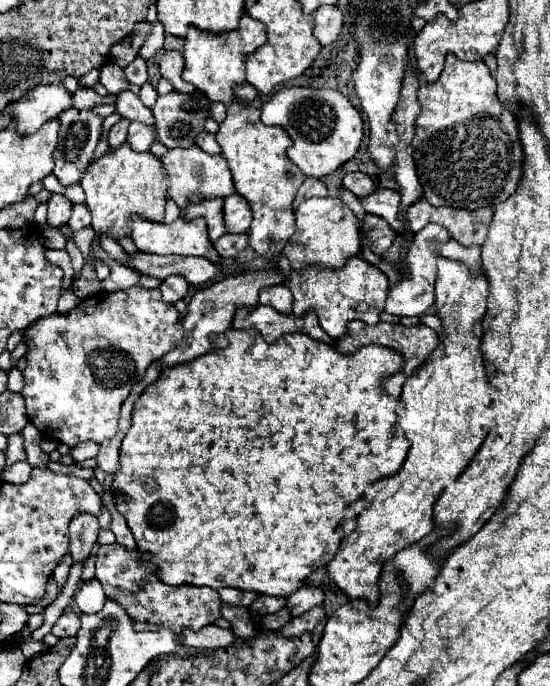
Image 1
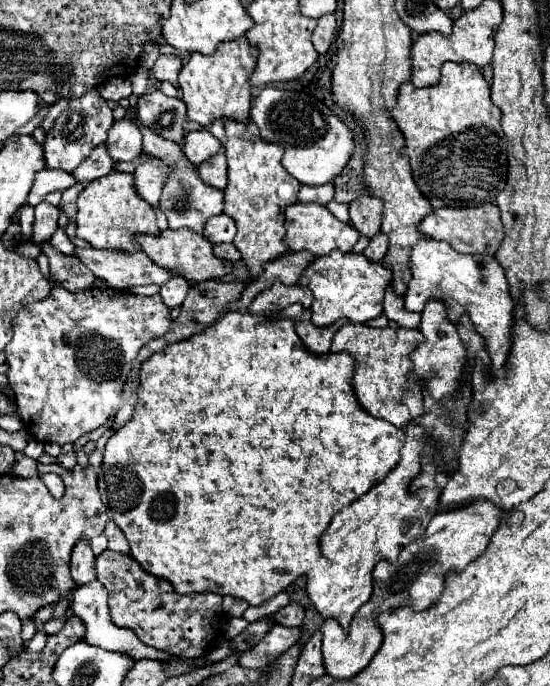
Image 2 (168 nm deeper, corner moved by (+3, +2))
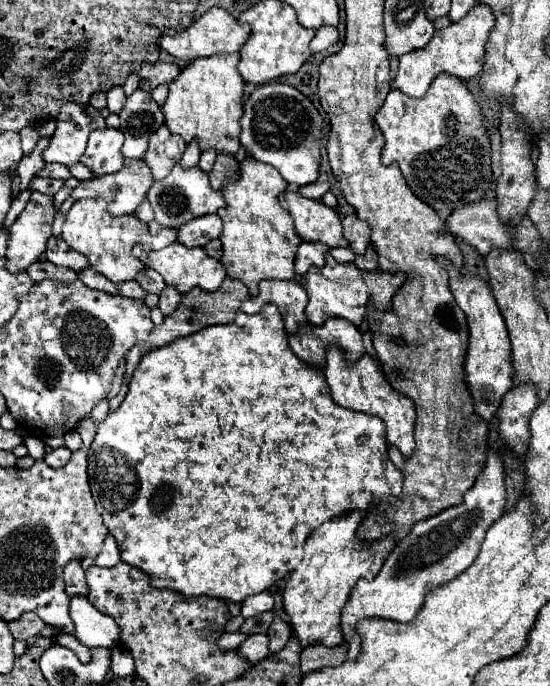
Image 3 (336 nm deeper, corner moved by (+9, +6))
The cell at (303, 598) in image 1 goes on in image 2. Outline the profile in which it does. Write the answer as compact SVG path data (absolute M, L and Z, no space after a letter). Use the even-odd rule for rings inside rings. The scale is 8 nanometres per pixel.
M289 603L279 613L275 613L275 621L285 625L285 627L301 627L303 617L305 617L305 609L301 605L297 605L297 603Z

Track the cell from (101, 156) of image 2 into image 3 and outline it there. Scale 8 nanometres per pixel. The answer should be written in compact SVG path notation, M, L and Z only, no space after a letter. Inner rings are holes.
M45 163L43 169L37 171L37 177L51 177L51 179L69 179L71 173L61 163Z

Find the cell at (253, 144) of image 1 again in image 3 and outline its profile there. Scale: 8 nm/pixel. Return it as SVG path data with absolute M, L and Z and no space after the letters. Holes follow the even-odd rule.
M245 157L241 161L241 179L223 187L227 207L217 211L223 221L223 257L221 263L229 279L239 279L247 285L249 293L257 293L257 285L263 279L291 279L297 285L305 285L305 279L293 271L297 247L301 243L293 229L293 217L279 205L279 195L287 189L279 171Z

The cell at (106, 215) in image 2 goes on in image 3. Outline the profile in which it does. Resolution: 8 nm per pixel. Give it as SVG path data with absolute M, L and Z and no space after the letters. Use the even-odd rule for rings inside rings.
M103 199L77 201L67 213L67 221L65 221L61 239L73 251L85 255L89 261L89 267L93 267L97 273L105 275L113 283L133 281L143 273L145 265L133 255L133 247L143 245L143 243L151 243L151 235L149 235L147 225L143 225L139 219L135 219L135 215L111 217L105 211Z

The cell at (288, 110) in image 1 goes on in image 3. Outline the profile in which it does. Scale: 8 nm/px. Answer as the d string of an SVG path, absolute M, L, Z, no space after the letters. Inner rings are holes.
M267 83L257 87L245 101L239 143L255 161L273 165L289 185L303 187L319 175L321 129L323 119L303 93L285 83Z

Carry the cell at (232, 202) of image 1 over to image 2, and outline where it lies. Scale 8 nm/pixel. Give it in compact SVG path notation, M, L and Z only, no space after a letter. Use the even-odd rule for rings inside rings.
M219 213L219 215L211 217L207 221L205 231L203 231L205 239L209 239L211 243L231 243L235 233L237 233L235 221L225 213Z

